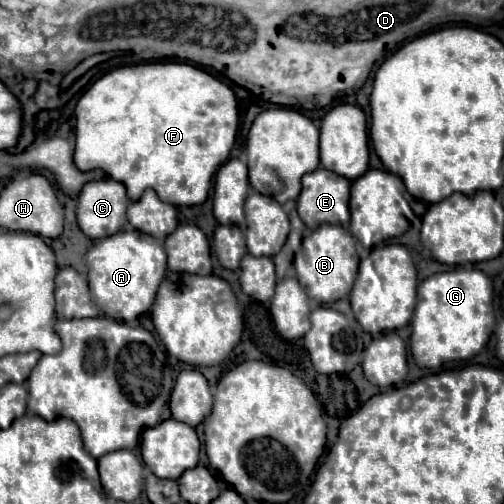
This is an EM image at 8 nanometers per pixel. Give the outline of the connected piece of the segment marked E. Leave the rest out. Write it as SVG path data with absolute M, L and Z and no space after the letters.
M316 169L302 177L298 215L308 229L322 223L348 225L350 181L328 169Z

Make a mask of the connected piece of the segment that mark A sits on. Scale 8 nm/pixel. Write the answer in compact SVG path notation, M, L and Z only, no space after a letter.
M118 231L94 241L86 253L92 299L102 315L118 321L134 321L152 307L156 289L166 275L166 253L160 241L140 231Z

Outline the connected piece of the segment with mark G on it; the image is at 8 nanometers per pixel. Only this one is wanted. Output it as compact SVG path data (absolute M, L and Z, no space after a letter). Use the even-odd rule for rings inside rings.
M454 269L424 279L418 291L420 299L410 335L410 351L416 365L436 369L448 361L464 361L480 353L494 331L490 277L478 269Z

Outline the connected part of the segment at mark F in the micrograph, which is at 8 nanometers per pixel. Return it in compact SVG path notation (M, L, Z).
M190 63L130 65L106 73L76 105L76 153L80 171L102 169L114 181L124 183L128 197L138 201L146 189L154 189L172 205L200 205L208 199L216 169L228 159L238 131L236 97L228 85Z

